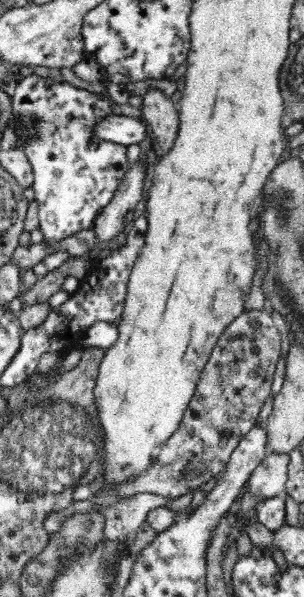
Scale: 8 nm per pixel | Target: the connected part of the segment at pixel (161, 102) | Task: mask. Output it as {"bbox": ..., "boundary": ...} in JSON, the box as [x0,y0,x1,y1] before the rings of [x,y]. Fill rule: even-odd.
{"bbox":[141,89,179,153],"boundary":[[[149,89],[147,94],[143,95],[141,117],[149,123],[150,131],[162,153],[167,153],[175,143],[177,129],[179,129],[178,110],[173,100],[161,89]]]}

